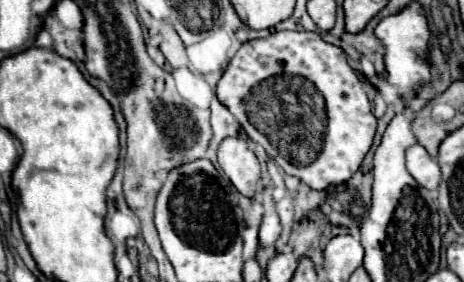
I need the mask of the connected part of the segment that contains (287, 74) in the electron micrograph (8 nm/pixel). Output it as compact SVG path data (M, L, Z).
M282 30L268 38L246 42L218 82L218 100L228 106L242 126L252 128L246 130L248 136L258 142L286 174L300 178L312 190L324 190L330 184L338 186L352 178L372 148L378 126L372 104L362 90L362 82L348 54L340 46L322 40L318 32L306 30Z

